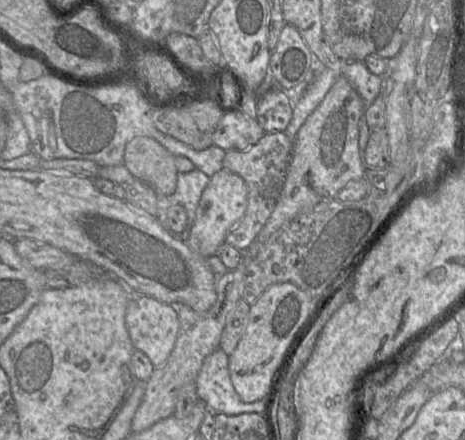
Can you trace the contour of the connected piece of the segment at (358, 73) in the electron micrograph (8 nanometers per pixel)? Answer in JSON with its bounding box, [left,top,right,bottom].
[340,61,382,106]

